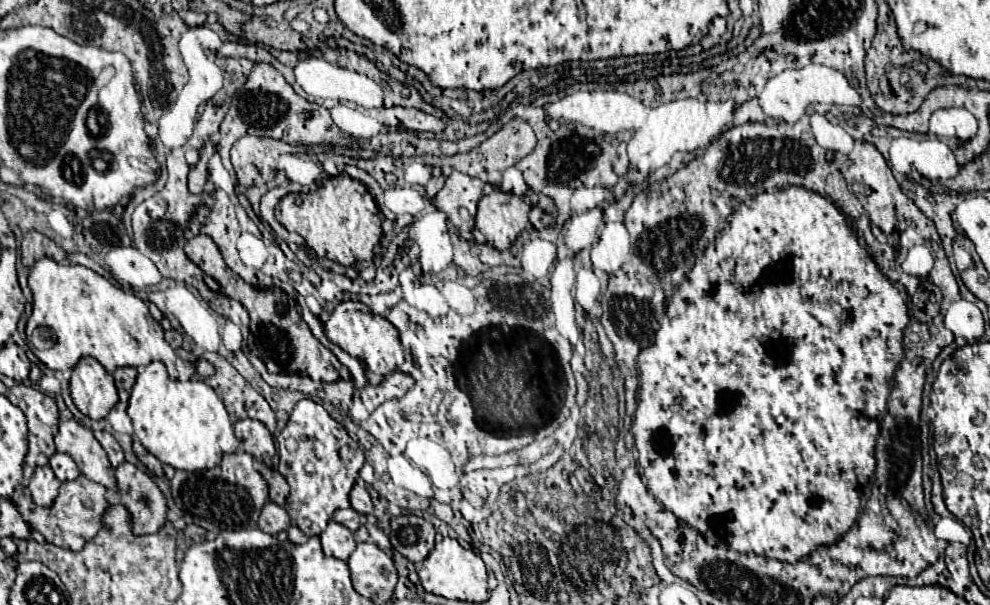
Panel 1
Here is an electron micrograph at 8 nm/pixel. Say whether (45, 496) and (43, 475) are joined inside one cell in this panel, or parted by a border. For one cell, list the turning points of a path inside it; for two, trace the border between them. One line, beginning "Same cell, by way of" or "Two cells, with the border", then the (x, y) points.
Same cell, by way of (45, 484)

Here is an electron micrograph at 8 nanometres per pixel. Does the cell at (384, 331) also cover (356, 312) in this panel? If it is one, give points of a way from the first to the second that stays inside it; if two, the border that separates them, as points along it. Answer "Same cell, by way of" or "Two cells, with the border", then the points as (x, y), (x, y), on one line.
Same cell, by way of (366, 338)

